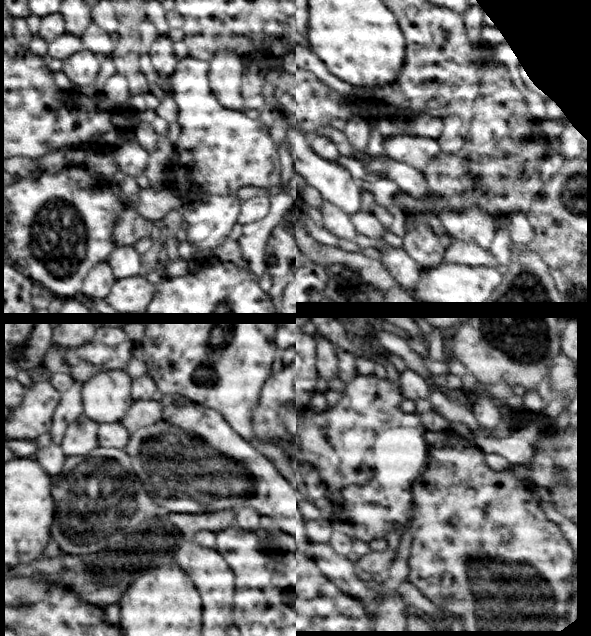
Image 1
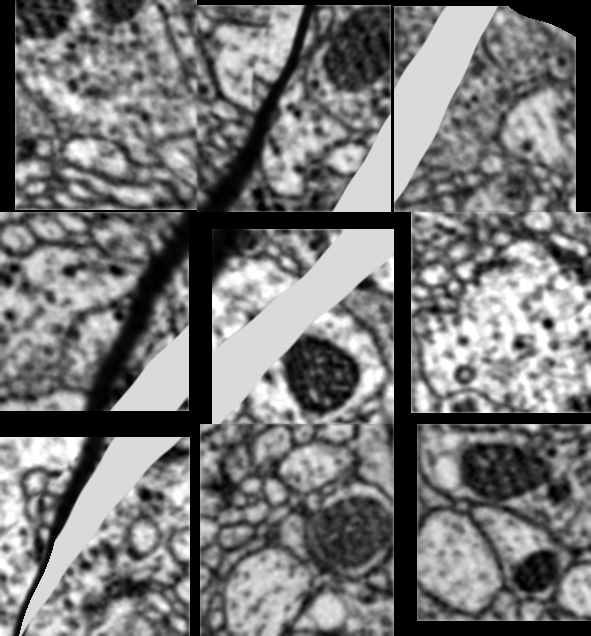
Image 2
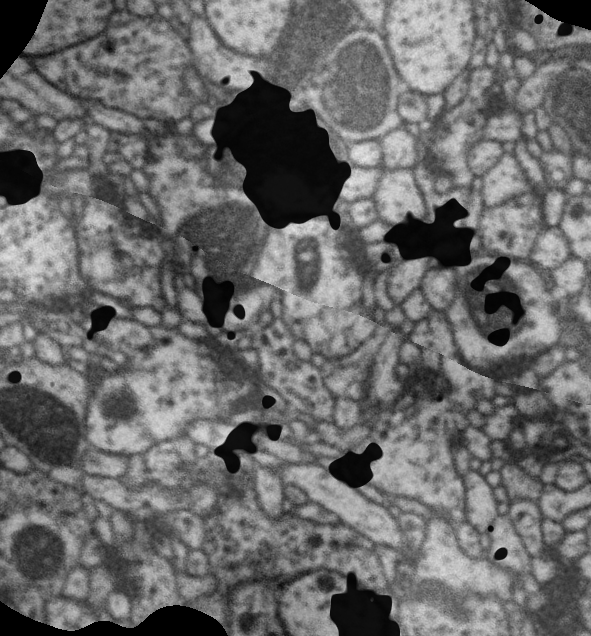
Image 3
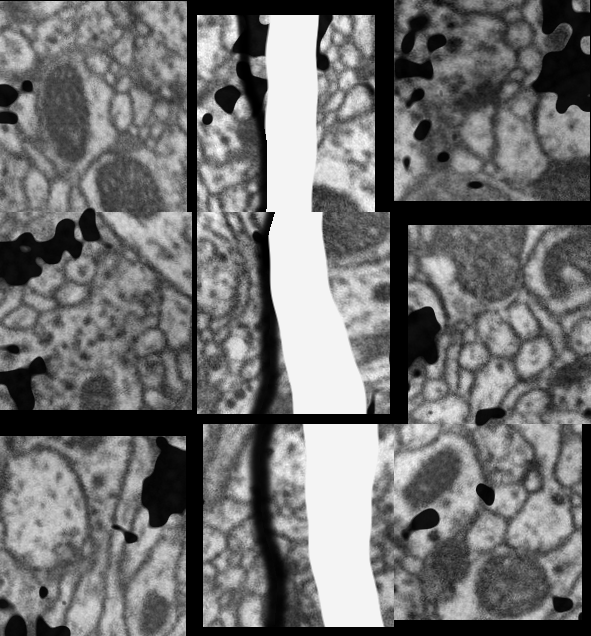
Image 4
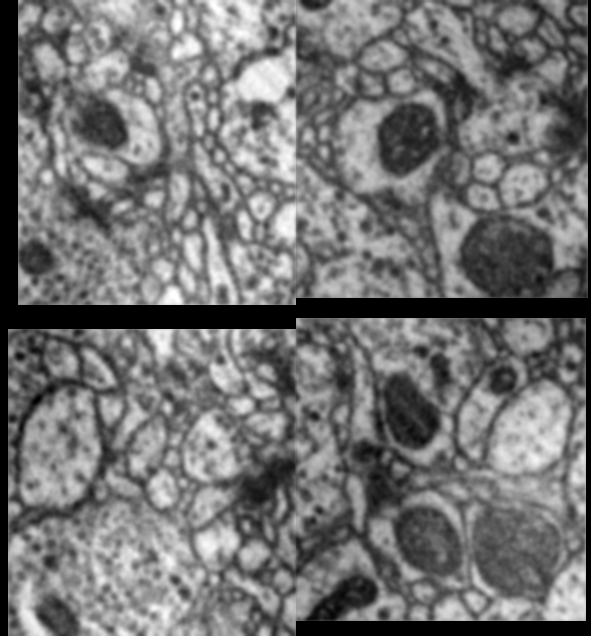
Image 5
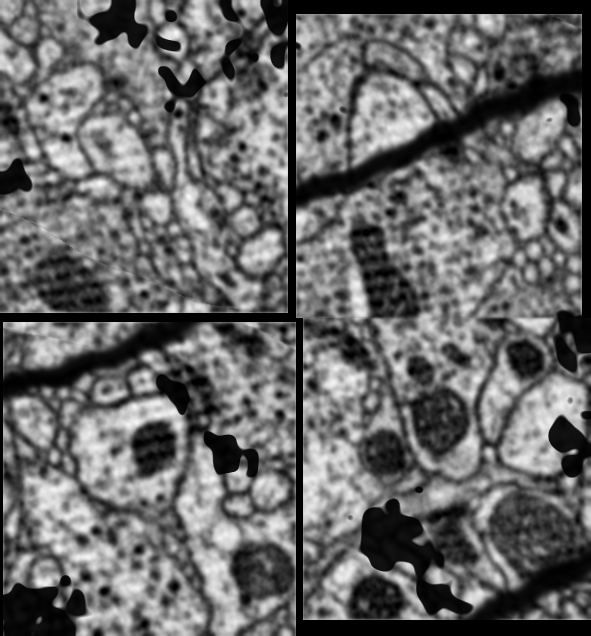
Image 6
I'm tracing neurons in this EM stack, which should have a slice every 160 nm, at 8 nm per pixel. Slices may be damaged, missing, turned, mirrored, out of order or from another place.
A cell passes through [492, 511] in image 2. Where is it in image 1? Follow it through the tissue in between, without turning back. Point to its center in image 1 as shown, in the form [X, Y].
[206, 569]

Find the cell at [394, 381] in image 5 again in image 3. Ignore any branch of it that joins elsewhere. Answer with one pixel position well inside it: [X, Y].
[141, 66]

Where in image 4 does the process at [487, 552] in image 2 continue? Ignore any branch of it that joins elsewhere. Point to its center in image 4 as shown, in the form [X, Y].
[582, 116]

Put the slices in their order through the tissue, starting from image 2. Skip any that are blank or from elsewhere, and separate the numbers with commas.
2, 6, 5, 1, 3, 4

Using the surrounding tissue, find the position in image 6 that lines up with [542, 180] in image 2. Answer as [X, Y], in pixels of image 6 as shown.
[95, 122]

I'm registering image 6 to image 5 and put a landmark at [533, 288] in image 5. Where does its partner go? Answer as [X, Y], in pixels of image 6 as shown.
[291, 603]

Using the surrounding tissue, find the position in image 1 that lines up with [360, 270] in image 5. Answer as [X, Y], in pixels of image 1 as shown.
[26, 106]

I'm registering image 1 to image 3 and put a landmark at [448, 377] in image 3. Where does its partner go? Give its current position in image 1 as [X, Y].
[145, 210]

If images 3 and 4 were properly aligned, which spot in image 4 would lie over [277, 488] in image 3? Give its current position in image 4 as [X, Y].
[142, 350]

